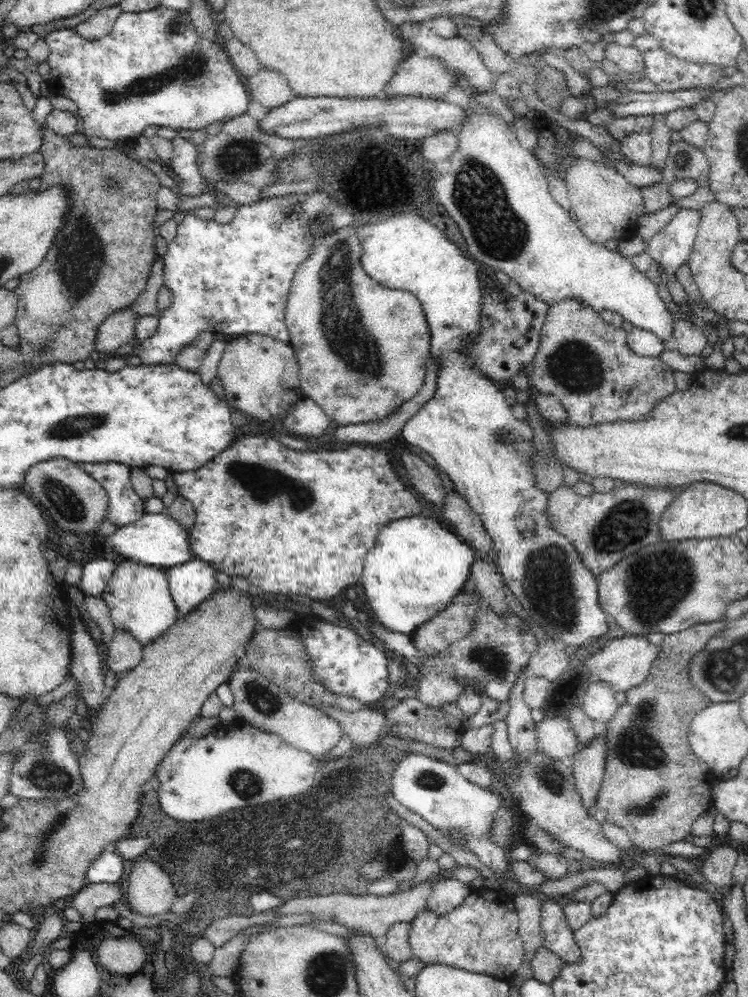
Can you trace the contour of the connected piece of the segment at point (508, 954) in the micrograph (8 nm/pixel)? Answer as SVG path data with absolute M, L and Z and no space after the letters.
M481 889L470 894L449 913L436 916L427 908L416 914L410 922L410 946L412 953L428 966L441 964L480 975L496 977L500 981L513 978L524 960L524 945L519 933L519 918L512 902L512 896L502 890Z

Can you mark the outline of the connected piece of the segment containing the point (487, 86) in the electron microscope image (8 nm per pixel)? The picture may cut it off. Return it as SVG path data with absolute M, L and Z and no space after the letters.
M422 20L422 22L414 22L400 28L399 34L402 38L408 39L414 46L414 53L419 57L436 57L444 60L448 67L456 70L464 75L464 86L476 93L487 94L493 93L491 80L496 76L489 71L484 65L481 56L470 46L470 44L459 36L444 39L435 34L431 28L431 20Z

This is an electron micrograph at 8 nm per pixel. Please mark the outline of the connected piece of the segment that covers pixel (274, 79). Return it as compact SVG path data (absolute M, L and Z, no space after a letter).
M263 68L256 73L255 76L248 79L250 102L253 101L264 110L271 111L294 98L288 82L282 75L277 72L268 72Z

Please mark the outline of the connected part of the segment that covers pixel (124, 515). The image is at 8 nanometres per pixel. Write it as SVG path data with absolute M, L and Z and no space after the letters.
M116 462L80 465L106 489L110 497L107 520L124 527L135 524L146 514L143 500L137 496L129 479L129 467Z

